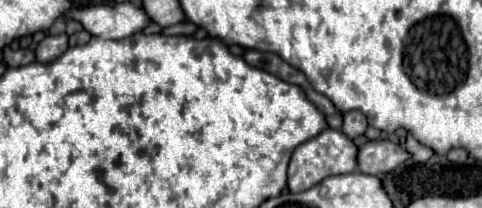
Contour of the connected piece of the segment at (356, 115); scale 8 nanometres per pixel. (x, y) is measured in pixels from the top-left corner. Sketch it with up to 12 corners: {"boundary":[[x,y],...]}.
{"boundary":[[359,110],[343,114],[343,128],[351,140],[367,130],[367,118]]}

